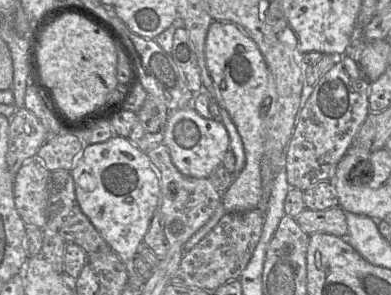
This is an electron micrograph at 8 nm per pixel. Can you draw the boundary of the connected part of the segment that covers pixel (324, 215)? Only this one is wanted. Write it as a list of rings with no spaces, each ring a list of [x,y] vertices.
[[[339,206],[327,210],[306,208],[295,219],[300,228],[310,236],[324,233],[346,239],[348,234],[345,212]]]

